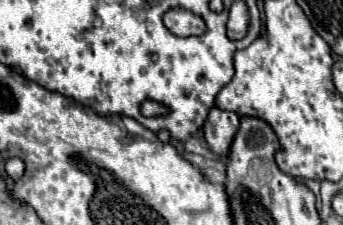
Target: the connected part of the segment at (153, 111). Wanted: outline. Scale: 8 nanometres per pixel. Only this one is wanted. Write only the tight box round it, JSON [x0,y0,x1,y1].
[141,99,169,117]

